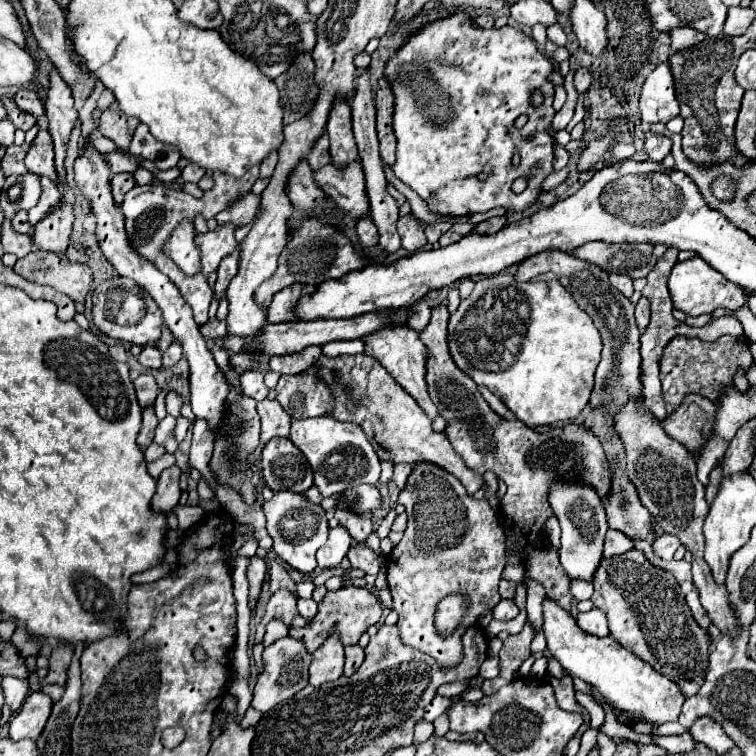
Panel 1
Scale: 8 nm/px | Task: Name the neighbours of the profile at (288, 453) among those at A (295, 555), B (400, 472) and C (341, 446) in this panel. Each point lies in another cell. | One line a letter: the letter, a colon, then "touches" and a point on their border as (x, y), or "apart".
A: touches (290, 491)
B: apart
C: touches (304, 457)

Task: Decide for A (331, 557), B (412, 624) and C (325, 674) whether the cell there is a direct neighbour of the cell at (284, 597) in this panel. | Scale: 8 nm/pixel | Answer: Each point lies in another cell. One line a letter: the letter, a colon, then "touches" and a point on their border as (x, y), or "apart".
A: apart
B: apart
C: apart

